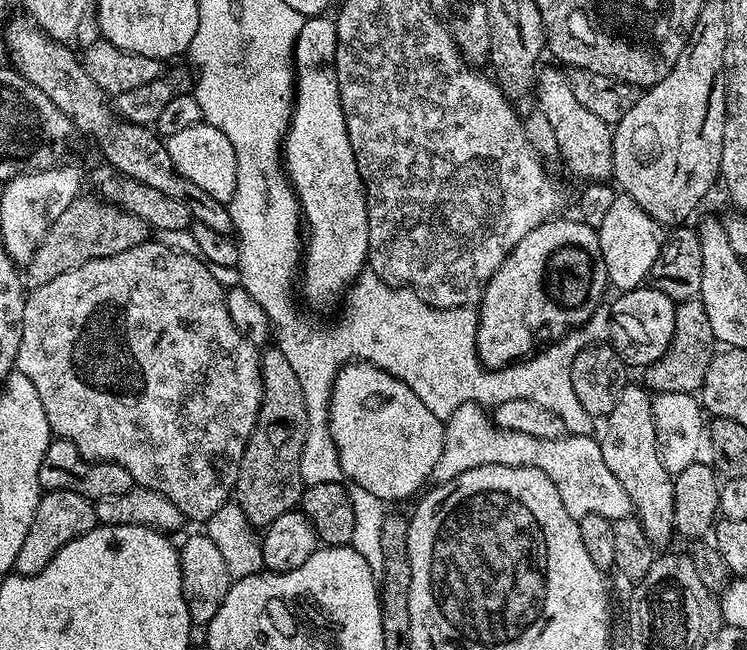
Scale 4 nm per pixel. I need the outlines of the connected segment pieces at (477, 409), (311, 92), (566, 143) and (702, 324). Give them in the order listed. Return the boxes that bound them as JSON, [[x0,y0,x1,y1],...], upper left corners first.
[[431,404,633,522],[282,16,368,308],[535,67,612,182],[642,298,718,394]]

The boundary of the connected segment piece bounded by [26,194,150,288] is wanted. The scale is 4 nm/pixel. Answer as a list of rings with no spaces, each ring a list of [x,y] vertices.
[[[87,194],[81,195],[70,206],[66,206],[66,210],[60,215],[58,222],[54,222],[54,226],[50,226],[46,238],[42,238],[34,258],[26,266],[26,280],[32,288],[46,286],[46,282],[58,278],[58,274],[66,274],[66,270],[74,270],[91,260],[122,254],[122,250],[130,250],[149,239],[150,229],[144,221],[139,220],[137,216],[126,210],[115,208],[112,204],[106,204],[99,198],[89,196]]]

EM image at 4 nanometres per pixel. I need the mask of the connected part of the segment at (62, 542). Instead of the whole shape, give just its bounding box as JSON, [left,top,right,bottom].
[14,490,97,576]

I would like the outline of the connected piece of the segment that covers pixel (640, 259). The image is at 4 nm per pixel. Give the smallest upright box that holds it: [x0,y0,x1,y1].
[598,194,665,293]

